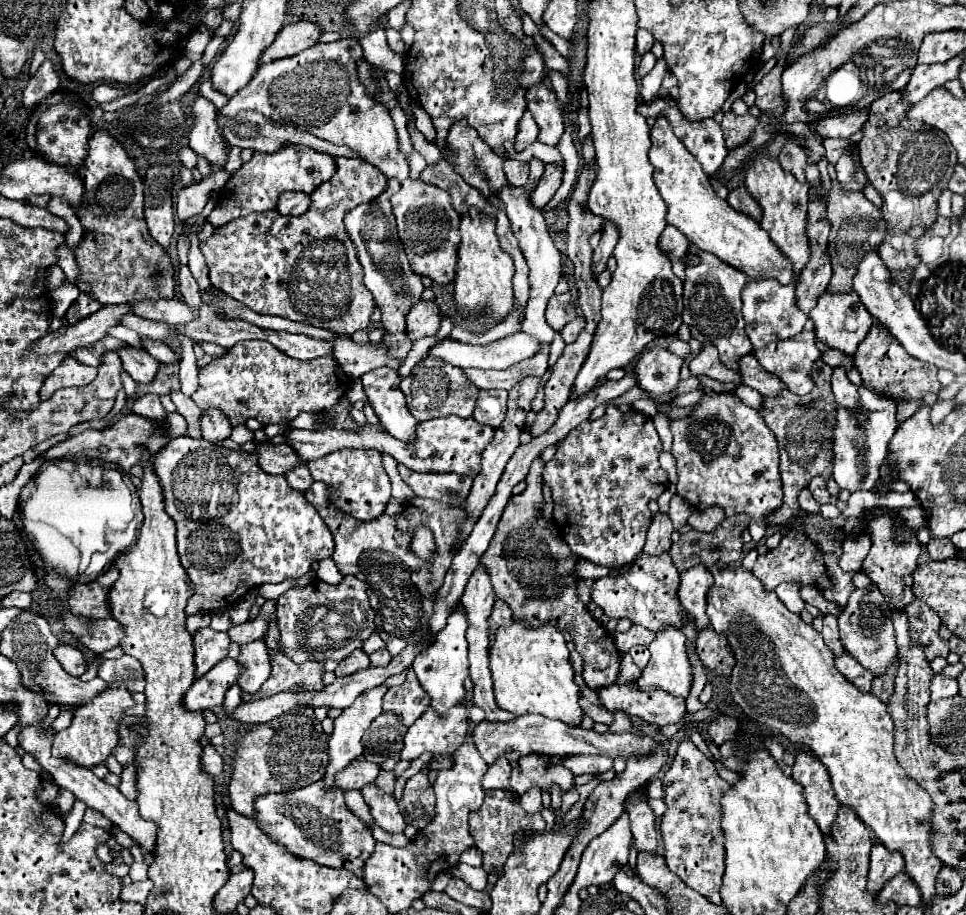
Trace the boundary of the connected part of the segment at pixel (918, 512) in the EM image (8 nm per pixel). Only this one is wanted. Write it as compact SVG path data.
M912 507L912 509L898 509L896 511L902 519L904 519L904 523L906 523L906 527L910 527L910 529L914 529L914 531L918 531L920 527L922 527L922 523L924 523L924 509L922 507Z

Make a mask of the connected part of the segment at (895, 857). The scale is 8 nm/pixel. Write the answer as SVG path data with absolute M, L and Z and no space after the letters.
M876 843L870 853L870 873L868 873L870 889L880 891L884 887L884 883L902 869L904 869L902 853L900 851L890 853L890 849L886 849L882 843Z

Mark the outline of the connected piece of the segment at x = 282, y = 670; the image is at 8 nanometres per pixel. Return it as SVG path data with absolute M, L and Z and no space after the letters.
M274 653L272 657L272 673L268 681L262 685L258 695L242 693L242 701L252 701L260 697L272 697L280 691L298 691L298 689L322 689L322 663L304 663L294 665L288 657Z

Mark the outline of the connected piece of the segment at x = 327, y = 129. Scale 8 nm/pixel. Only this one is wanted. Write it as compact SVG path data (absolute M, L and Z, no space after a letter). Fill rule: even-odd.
M342 37L336 43L320 43L314 45L298 55L276 59L272 63L264 63L258 69L258 77L242 89L242 93L236 93L220 111L218 115L222 119L232 119L240 111L260 111L266 117L272 117L280 125L292 125L298 131L308 131L314 133L316 137L334 141L336 145L348 145L354 151L362 153L362 157L376 165L386 177L396 177L398 181L408 179L408 163L400 151L398 145L398 133L394 127L394 121L388 113L388 107L378 101L376 97L370 97L366 87L358 79L358 63L364 61L364 51L362 45L356 37Z

